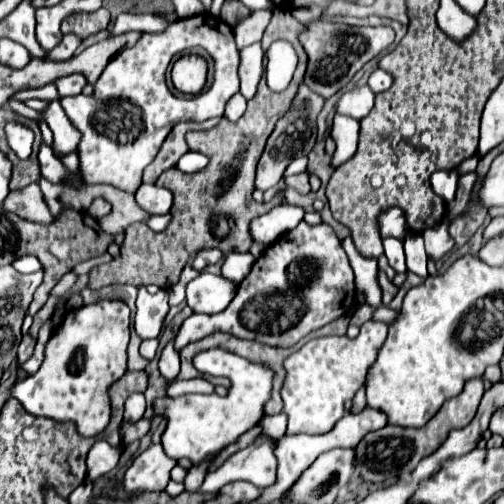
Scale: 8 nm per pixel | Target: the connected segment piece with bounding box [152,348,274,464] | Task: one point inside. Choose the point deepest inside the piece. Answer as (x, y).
(197, 425)

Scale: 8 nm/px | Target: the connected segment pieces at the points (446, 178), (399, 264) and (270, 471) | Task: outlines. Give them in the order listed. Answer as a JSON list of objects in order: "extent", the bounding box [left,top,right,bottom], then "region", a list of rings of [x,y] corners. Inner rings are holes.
[{"extent":[432,172,458,202],"region":[[[434,172],[432,174],[432,188],[434,192],[444,200],[444,202],[452,202],[454,194],[456,194],[456,184],[458,184],[458,172]]]},{"extent":[384,238,406,274],"region":[[[384,238],[384,254],[386,254],[390,266],[392,266],[398,274],[402,274],[402,272],[406,270],[402,240],[398,240],[398,238]]]},{"extent":[200,434,276,492],"region":[[[260,434],[244,450],[232,454],[216,472],[208,474],[200,492],[218,492],[224,484],[234,480],[248,480],[258,488],[272,486],[276,482],[276,464],[274,438]]]}]

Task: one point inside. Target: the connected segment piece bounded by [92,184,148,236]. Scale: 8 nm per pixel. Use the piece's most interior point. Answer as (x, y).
(125, 210)

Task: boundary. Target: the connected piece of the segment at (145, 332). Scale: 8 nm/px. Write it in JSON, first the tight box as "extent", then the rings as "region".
{"extent":[134,286,168,340],"region":[[[138,286],[138,312],[134,318],[134,328],[142,340],[158,338],[164,318],[168,314],[168,294],[160,290],[158,294],[150,294],[146,286]]]}

